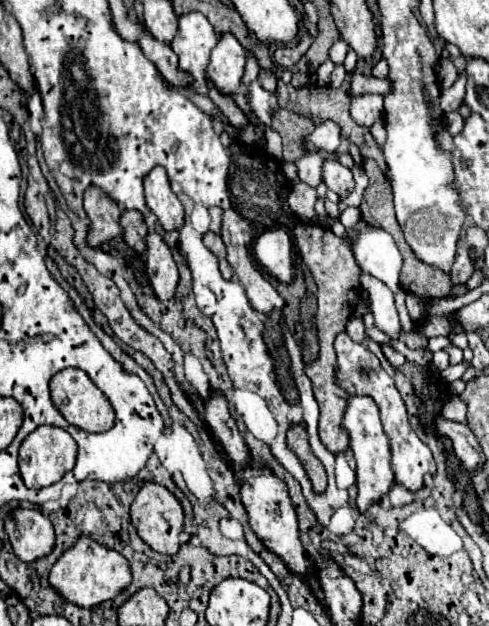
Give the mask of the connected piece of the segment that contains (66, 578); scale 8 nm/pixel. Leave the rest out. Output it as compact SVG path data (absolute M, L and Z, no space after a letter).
M80 537L74 547L70 547L52 567L50 585L68 603L84 609L94 609L104 601L116 599L132 581L128 561L114 549L108 549L90 537Z

